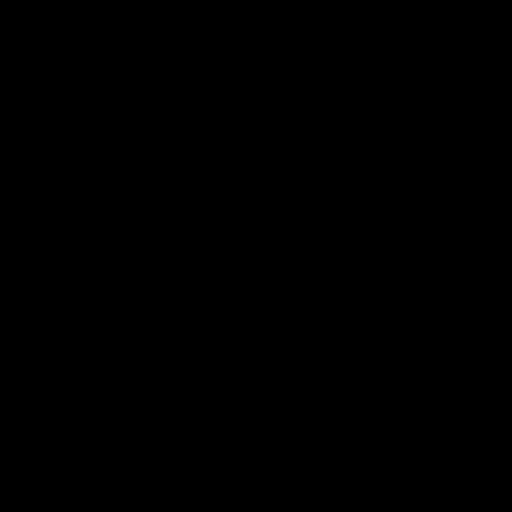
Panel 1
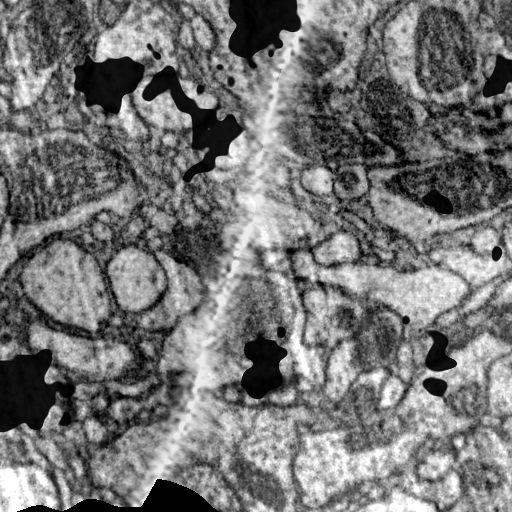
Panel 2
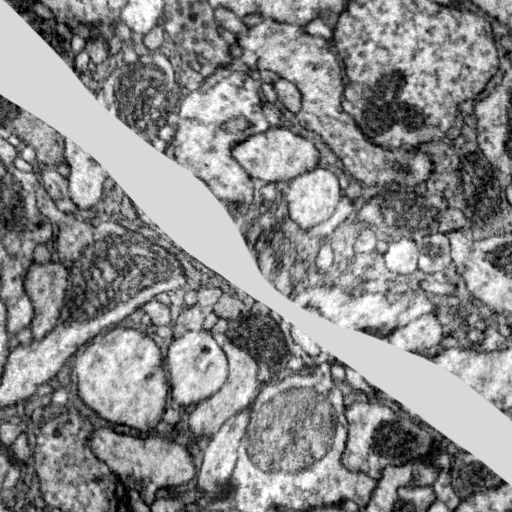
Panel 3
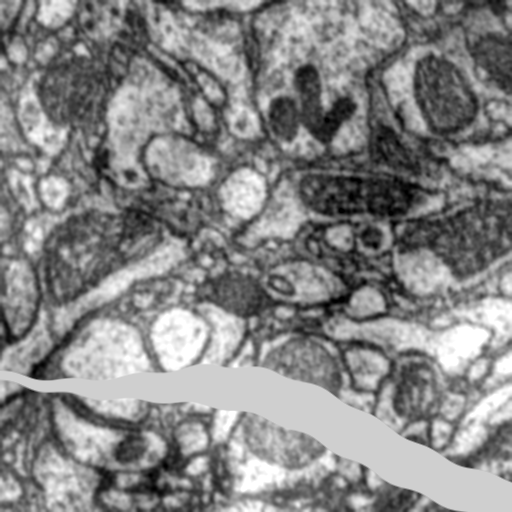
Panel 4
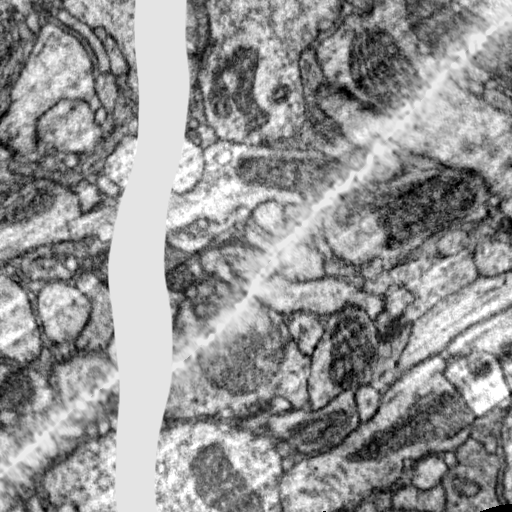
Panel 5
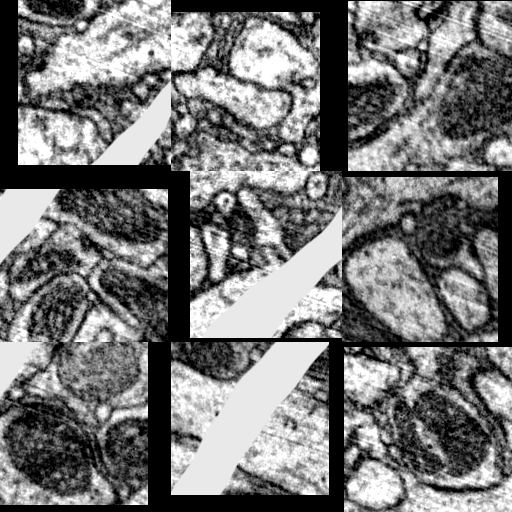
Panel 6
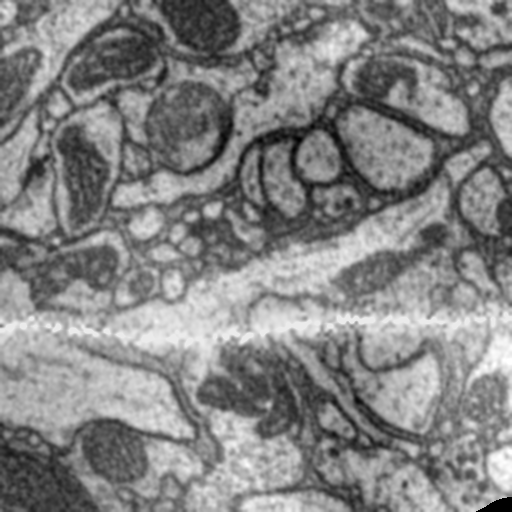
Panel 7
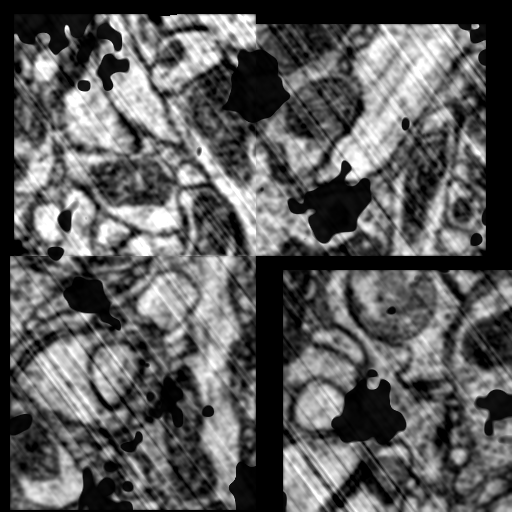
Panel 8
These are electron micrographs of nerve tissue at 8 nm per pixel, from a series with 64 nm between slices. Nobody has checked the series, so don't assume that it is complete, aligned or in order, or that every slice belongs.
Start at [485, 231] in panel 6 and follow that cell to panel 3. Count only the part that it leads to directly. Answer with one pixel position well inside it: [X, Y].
[240, 389]

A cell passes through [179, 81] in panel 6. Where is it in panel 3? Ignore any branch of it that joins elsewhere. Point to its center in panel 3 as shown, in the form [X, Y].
[275, 156]

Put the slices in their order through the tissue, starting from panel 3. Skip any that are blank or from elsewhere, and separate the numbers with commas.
3, 2, 4, 5, 8, 7, 6

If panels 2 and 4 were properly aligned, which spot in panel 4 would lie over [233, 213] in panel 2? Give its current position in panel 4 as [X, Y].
[262, 258]

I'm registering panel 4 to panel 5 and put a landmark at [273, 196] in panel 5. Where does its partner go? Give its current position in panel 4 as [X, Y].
[346, 216]

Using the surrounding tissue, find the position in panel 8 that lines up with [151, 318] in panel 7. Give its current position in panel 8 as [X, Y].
[431, 208]

